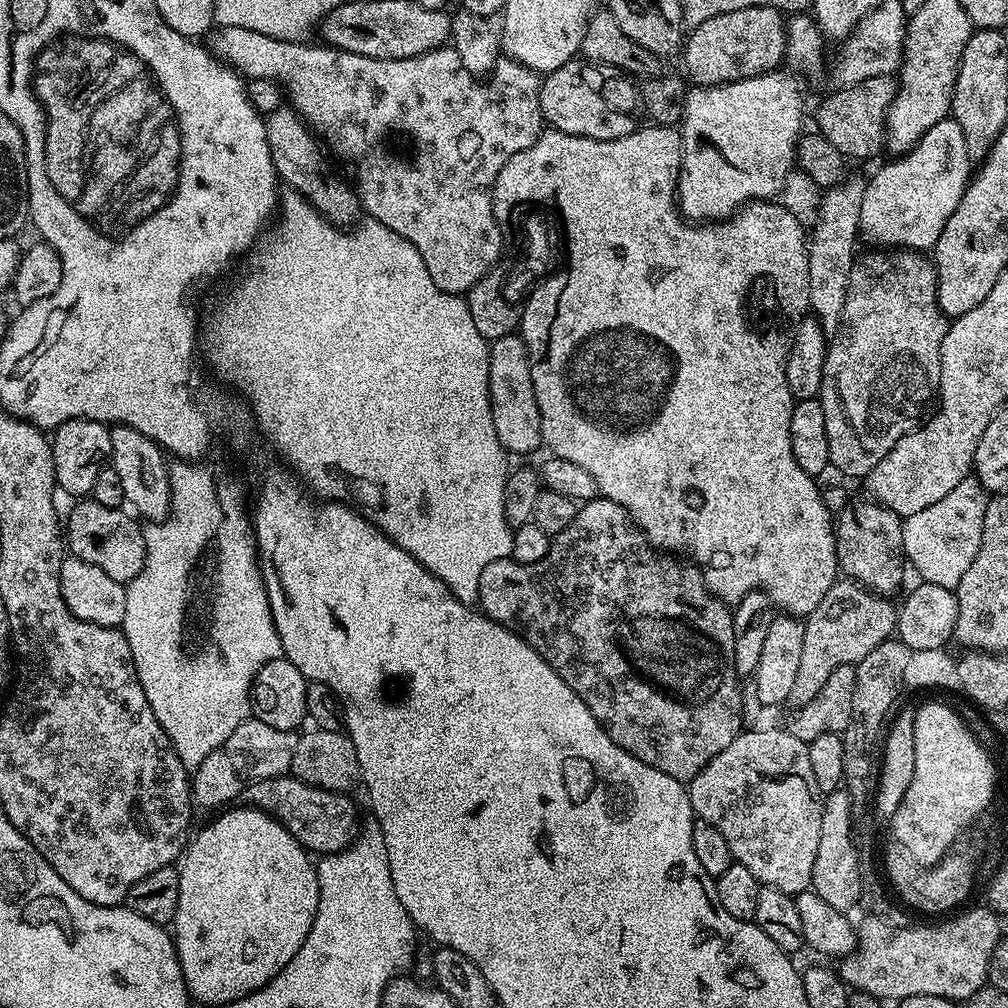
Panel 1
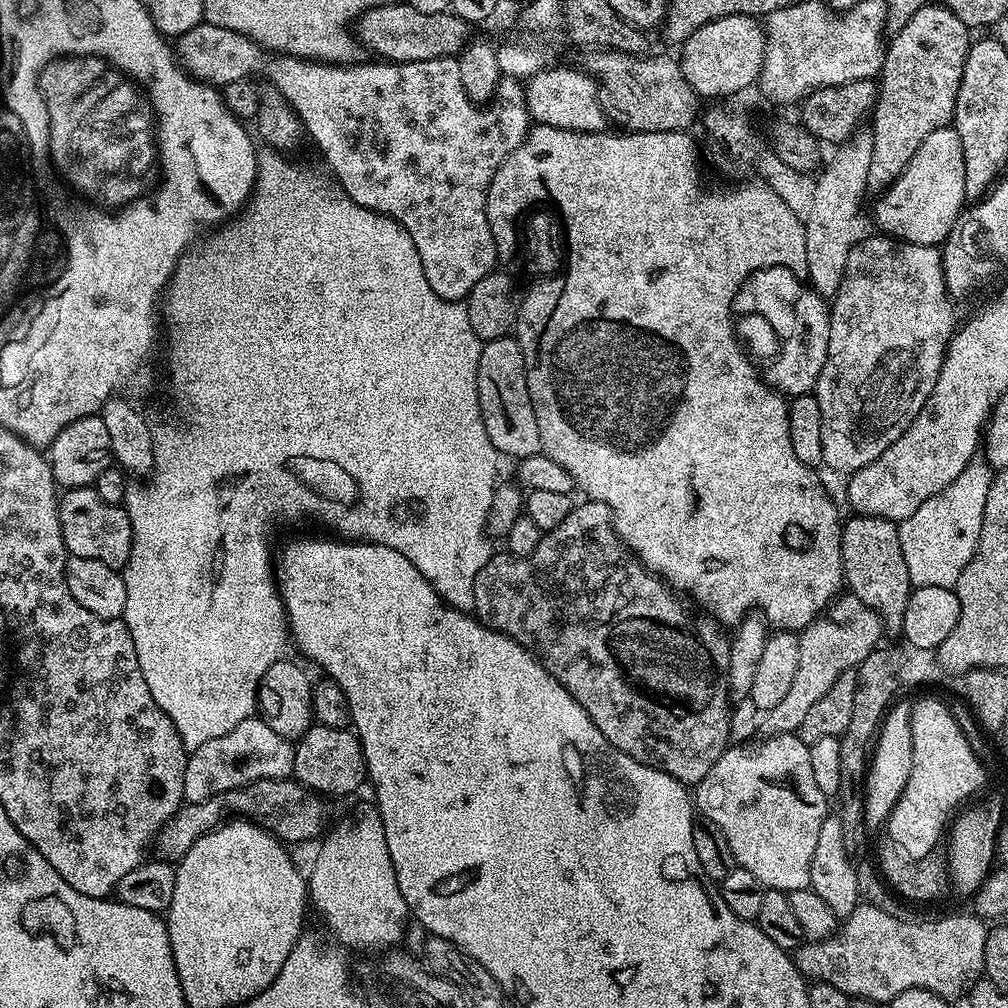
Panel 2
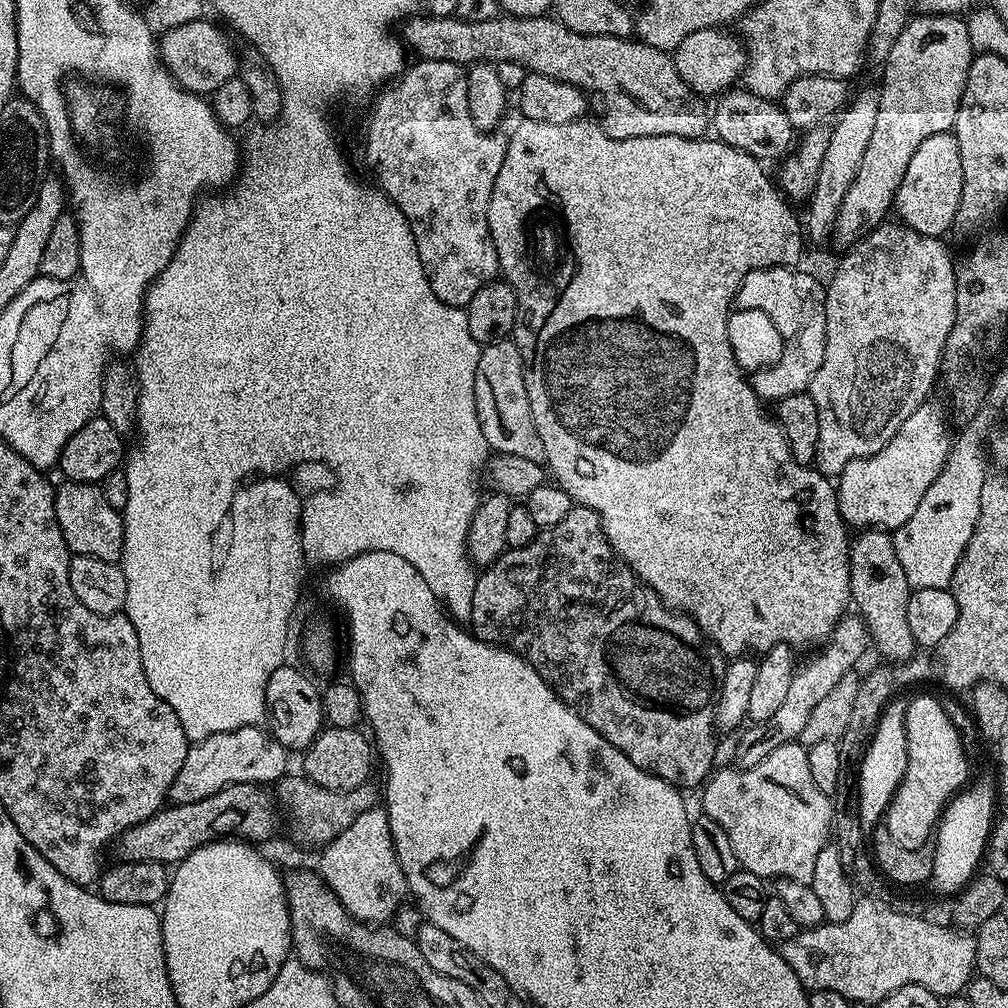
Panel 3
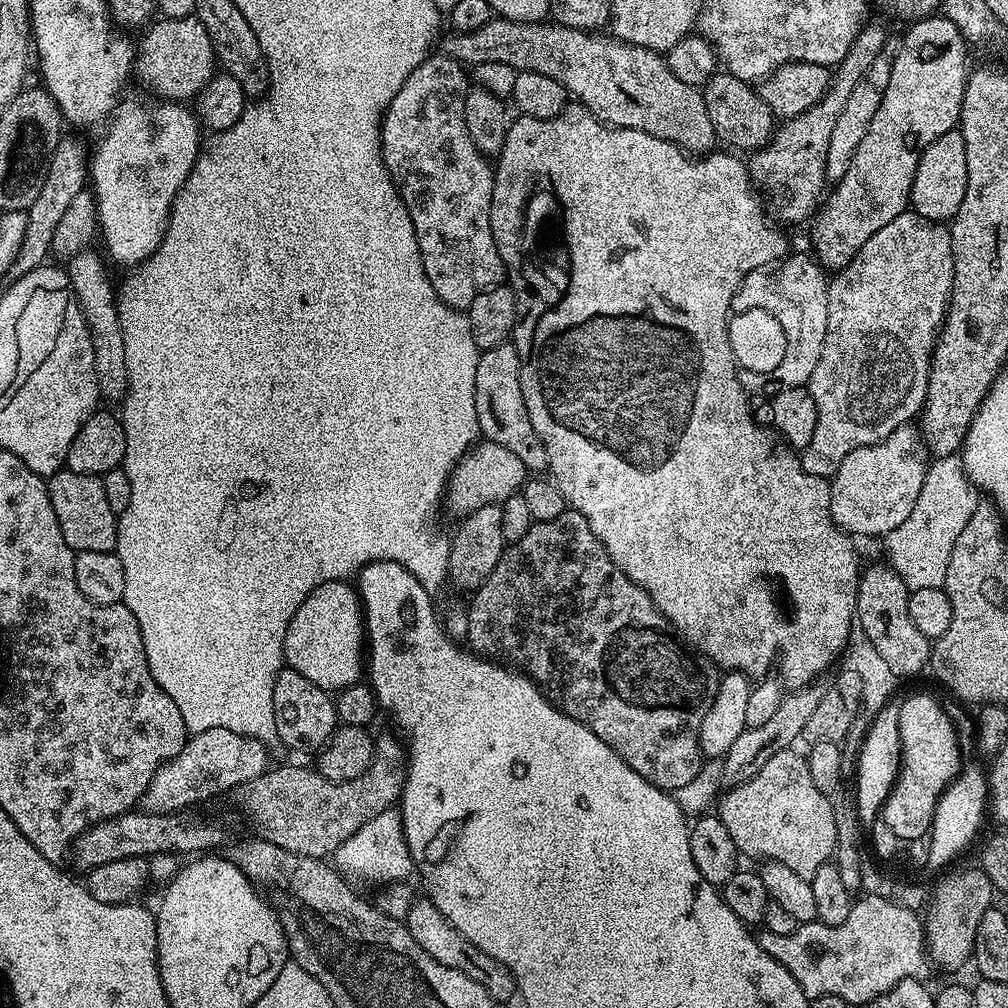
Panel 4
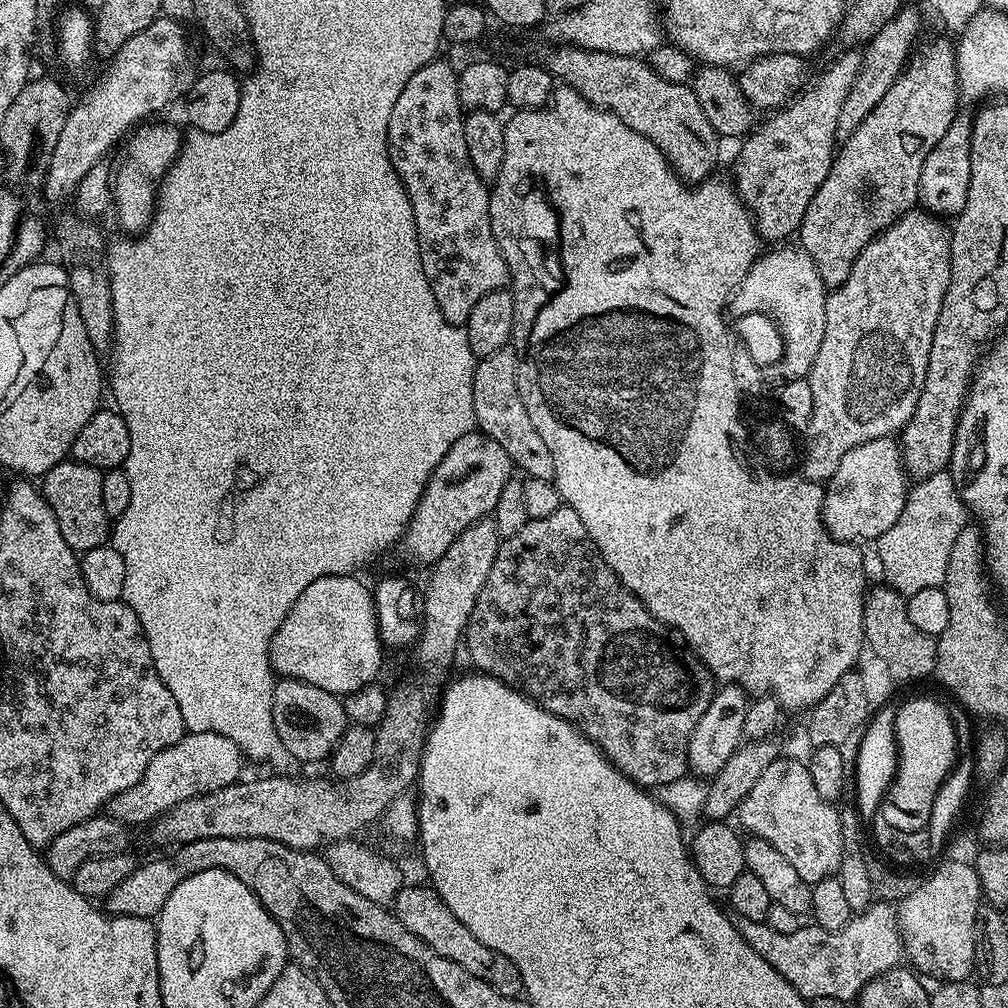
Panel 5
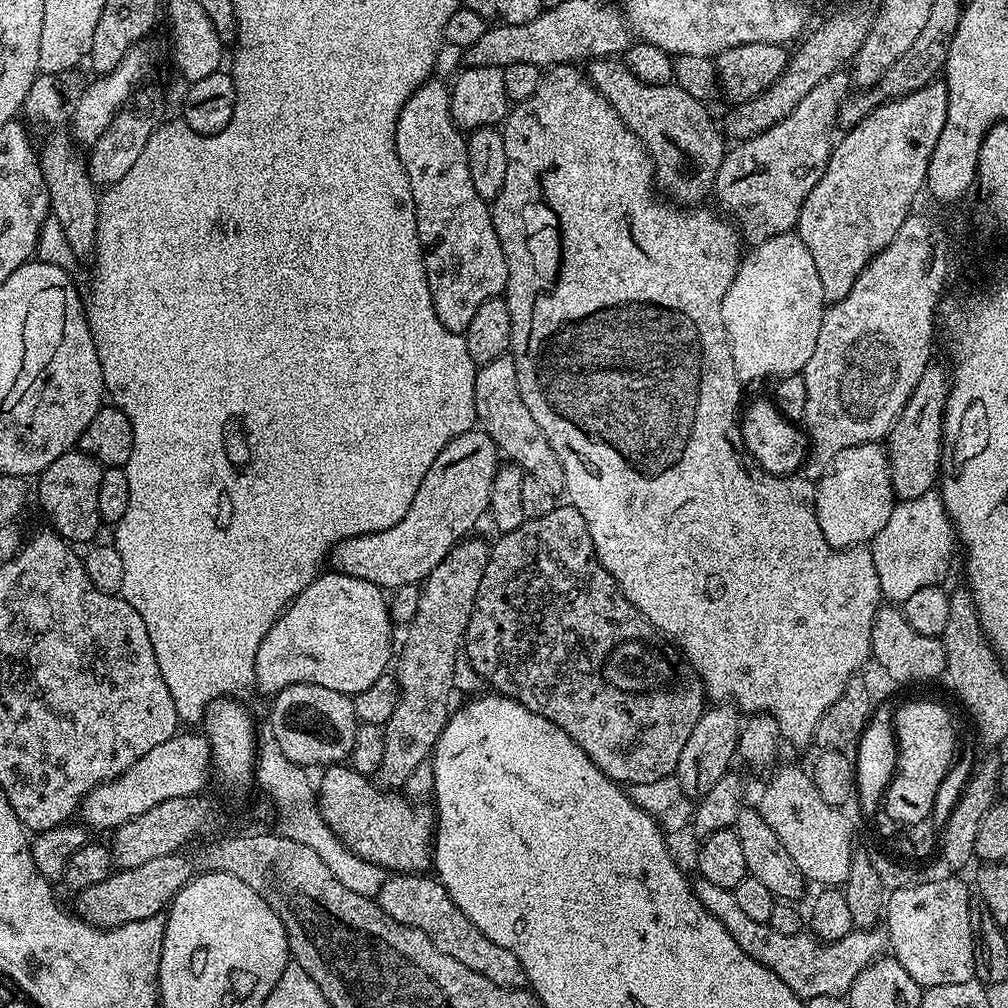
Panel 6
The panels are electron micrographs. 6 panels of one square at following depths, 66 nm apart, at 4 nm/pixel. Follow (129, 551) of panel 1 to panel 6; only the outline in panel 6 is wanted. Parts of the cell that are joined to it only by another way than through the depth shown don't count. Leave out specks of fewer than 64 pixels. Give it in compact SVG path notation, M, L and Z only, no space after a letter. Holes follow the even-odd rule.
M73 450L54 458L50 466L40 473L34 484L34 496L40 499L40 508L48 515L51 531L69 542L97 539L96 531L102 528L98 514L98 486L102 482L104 468L94 458L84 452ZM37 483L37 484L36 484ZM96 536L96 537L95 537Z

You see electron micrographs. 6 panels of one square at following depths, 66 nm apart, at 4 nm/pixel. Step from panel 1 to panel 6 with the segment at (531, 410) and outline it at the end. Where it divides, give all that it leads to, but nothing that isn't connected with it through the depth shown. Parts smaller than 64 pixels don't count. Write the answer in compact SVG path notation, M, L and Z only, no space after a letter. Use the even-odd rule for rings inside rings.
M511 354L499 356L494 358L494 362L486 362L477 367L474 378L474 406L479 427L511 463L520 465L527 475L546 485L551 492L564 492L564 467L560 455L552 449L538 422L534 422L534 414L526 410L522 394L518 394L518 374Z

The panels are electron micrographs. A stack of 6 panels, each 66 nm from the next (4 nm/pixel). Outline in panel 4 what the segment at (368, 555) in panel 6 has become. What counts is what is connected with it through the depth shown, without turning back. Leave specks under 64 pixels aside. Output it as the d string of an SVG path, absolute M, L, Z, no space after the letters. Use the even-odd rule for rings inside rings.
M481 439L469 448L454 466L454 470L448 475L446 489L446 508L457 512L457 517L463 518L469 512L478 510L482 506L491 504L503 505L505 500L517 495L523 489L526 479L526 470L522 461L506 446L498 446L498 442Z

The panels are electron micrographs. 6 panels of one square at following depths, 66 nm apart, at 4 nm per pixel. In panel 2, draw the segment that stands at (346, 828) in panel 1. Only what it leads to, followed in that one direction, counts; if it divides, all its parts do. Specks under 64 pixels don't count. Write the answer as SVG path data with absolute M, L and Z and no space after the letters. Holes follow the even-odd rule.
M294 778L286 780L255 780L241 788L232 788L217 796L211 796L200 804L185 803L176 815L164 823L164 829L157 834L154 848L161 857L169 861L179 861L181 856L208 832L220 828L233 818L243 818L253 822L262 822L262 826L285 845L304 844L307 840L319 841L325 835L328 824L328 808L317 793L304 787Z

